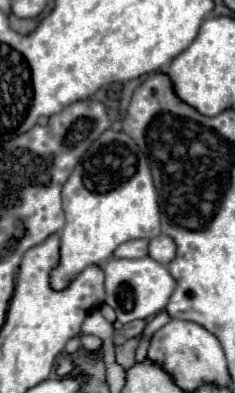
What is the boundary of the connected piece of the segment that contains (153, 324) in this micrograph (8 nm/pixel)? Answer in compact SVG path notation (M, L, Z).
M157 314L157 316L147 324L147 328L145 328L143 336L149 336L149 334L157 332L157 330L159 330L159 328L163 328L169 320L171 320L171 316L169 316L169 314Z

